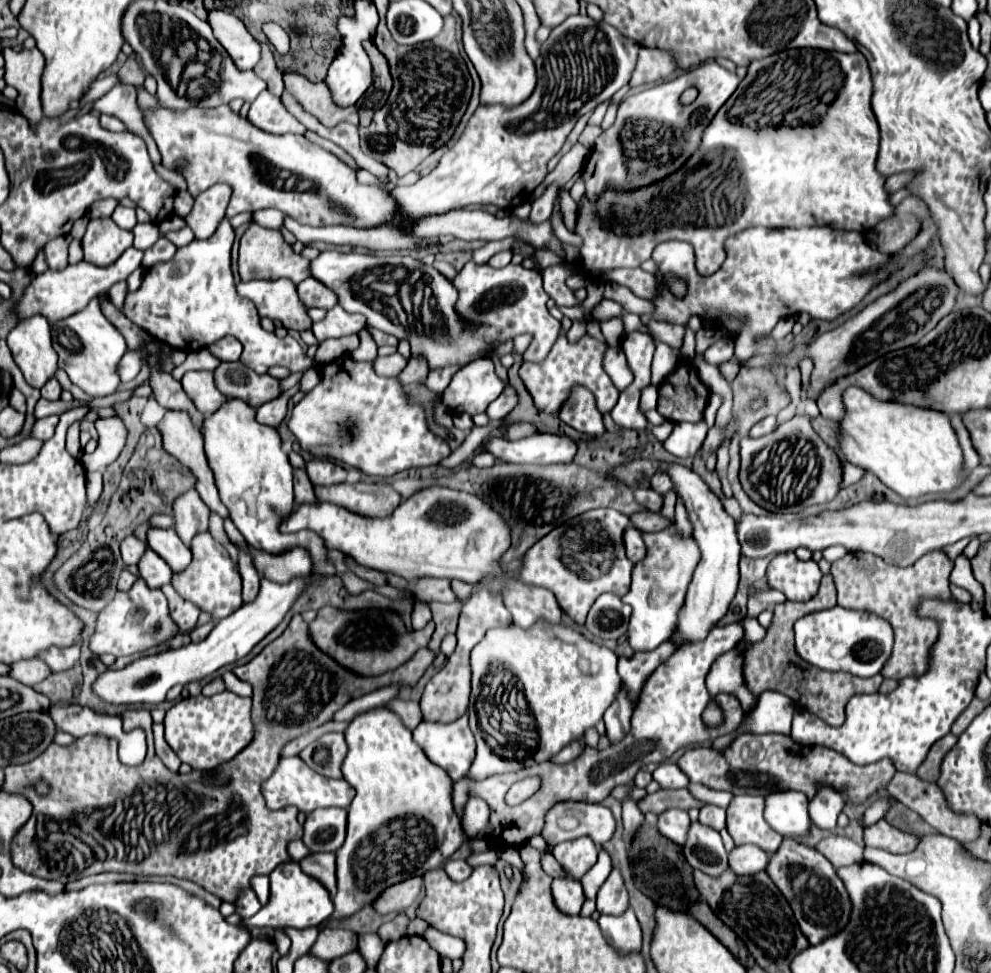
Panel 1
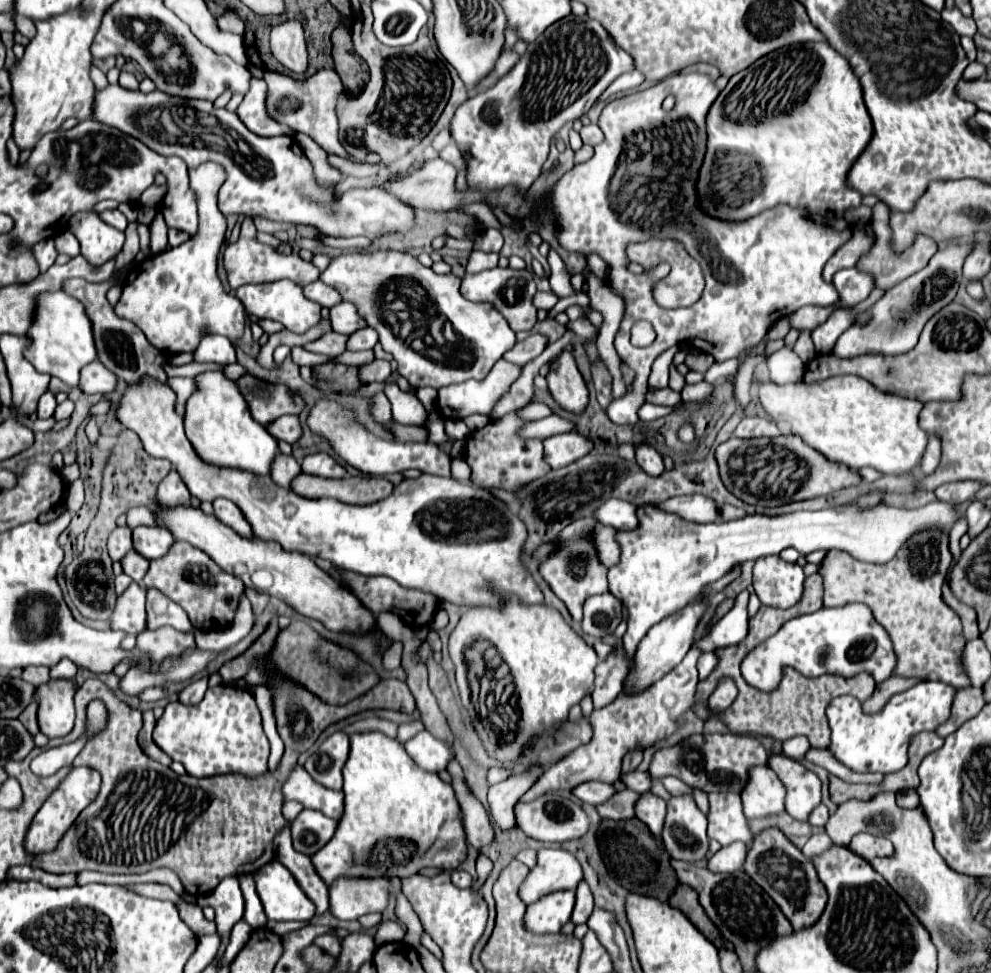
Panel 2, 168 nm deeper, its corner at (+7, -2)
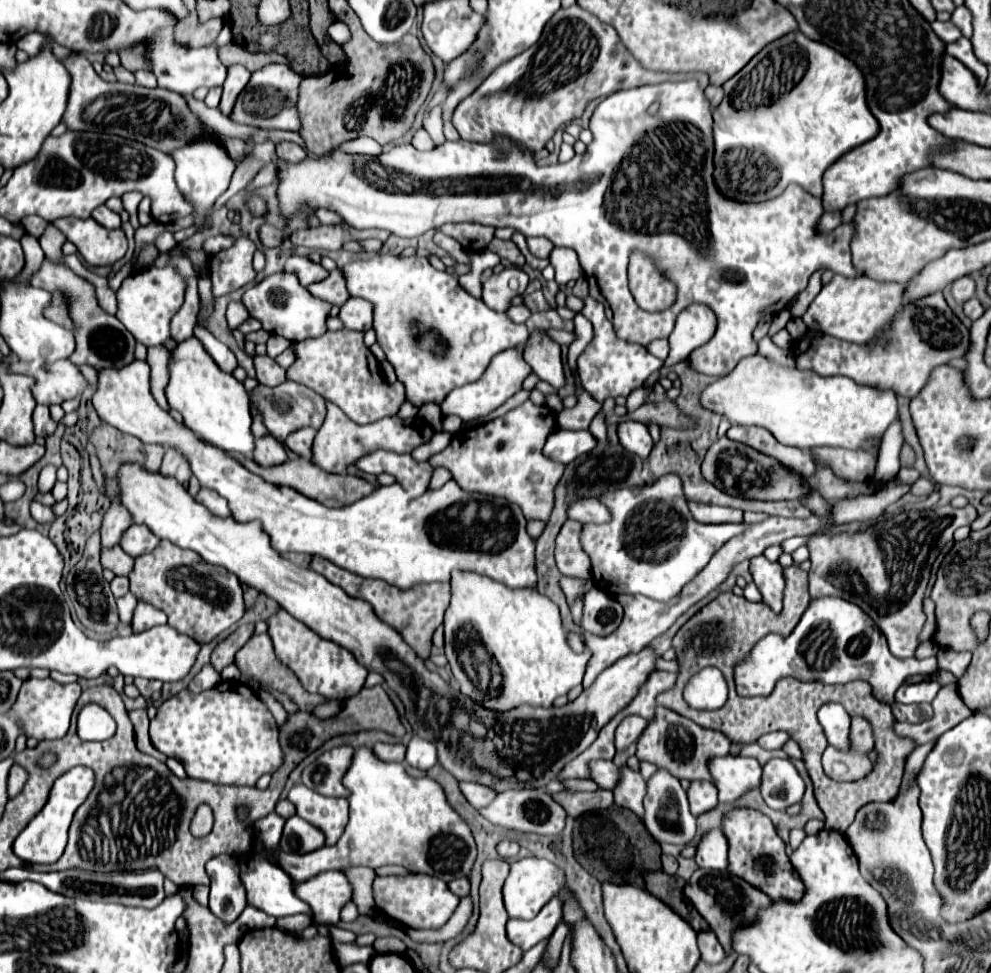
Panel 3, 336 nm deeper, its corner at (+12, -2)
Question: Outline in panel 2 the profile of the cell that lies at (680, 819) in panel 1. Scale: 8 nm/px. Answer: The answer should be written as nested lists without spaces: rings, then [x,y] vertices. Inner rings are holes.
[[[642,793],[634,807],[636,807],[634,809],[636,817],[644,821],[654,835],[660,835],[664,825],[664,815],[666,815],[666,801],[652,793]]]

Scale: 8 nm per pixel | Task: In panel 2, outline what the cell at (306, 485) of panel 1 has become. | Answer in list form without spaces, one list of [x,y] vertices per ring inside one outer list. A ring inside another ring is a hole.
[[[278,453],[272,461],[272,469],[270,469],[270,477],[274,483],[278,483],[280,487],[290,487],[290,481],[300,475],[300,465],[296,463],[296,459],[292,455],[282,455]]]

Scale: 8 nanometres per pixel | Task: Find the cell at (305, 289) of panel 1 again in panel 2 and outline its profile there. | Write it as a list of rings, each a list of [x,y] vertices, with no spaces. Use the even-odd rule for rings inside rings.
[[[314,281],[314,283],[310,283],[310,285],[306,285],[304,287],[304,295],[310,299],[310,301],[316,301],[316,303],[320,303],[322,307],[334,307],[334,305],[338,305],[340,301],[342,301],[342,297],[340,297],[340,293],[336,291],[336,289],[332,289],[332,287],[328,287],[326,283],[322,283],[322,281]]]

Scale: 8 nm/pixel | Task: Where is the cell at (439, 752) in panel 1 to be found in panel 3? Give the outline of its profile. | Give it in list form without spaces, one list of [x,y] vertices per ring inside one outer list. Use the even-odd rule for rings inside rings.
[[[413,735],[413,739],[407,745],[407,755],[405,761],[411,767],[417,767],[421,771],[431,769],[437,763],[437,747],[425,739],[421,739],[419,735]]]

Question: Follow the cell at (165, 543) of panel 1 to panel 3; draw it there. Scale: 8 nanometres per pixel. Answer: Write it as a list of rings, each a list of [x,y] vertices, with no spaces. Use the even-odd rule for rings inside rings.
[[[133,523],[121,539],[121,547],[125,553],[129,553],[131,557],[139,557],[145,553],[151,553],[157,545],[159,545],[159,537],[153,535],[145,525],[137,525]]]

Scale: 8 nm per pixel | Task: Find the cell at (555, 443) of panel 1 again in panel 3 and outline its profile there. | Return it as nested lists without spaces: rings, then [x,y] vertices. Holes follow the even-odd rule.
[[[557,429],[547,437],[543,453],[545,453],[545,457],[567,465],[573,459],[577,459],[579,455],[591,451],[595,445],[597,445],[597,441],[589,431]]]

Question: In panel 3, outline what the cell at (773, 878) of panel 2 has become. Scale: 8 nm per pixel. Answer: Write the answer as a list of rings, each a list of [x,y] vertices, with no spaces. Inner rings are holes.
[[[735,809],[725,815],[723,831],[729,841],[729,871],[755,885],[773,901],[799,901],[805,895],[805,885],[791,865],[785,843],[777,835],[769,817],[753,809]]]

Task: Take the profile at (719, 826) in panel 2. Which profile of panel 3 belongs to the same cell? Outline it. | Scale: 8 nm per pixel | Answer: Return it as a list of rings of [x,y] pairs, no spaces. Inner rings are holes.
[[[693,781],[687,795],[689,795],[689,805],[691,805],[693,817],[701,817],[703,813],[711,811],[719,803],[717,787],[707,781]]]

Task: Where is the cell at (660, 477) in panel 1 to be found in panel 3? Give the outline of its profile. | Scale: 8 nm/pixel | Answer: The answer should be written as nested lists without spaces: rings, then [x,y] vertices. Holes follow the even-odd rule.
[[[625,421],[625,423],[619,425],[617,435],[619,435],[621,445],[629,453],[639,455],[641,459],[649,457],[649,453],[653,449],[653,439],[651,439],[651,435],[649,435],[649,431],[647,431],[645,425],[641,425],[637,421]]]

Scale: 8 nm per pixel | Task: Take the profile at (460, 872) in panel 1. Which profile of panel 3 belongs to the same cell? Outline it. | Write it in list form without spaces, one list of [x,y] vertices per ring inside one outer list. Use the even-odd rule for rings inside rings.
[[[465,877],[453,879],[453,881],[449,883],[449,889],[451,889],[457,897],[465,897],[465,895],[469,895],[469,881],[467,881]]]

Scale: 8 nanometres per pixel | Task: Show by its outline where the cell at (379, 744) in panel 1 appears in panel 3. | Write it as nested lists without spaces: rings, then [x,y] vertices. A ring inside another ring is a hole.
[[[359,747],[343,777],[349,789],[349,823],[335,845],[313,853],[287,855],[279,851],[279,865],[295,883],[307,881],[323,871],[345,871],[349,867],[403,865],[413,873],[427,873],[443,881],[467,877],[477,857],[469,825],[449,805],[443,787],[433,779],[413,779],[403,763],[381,761],[371,747]]]

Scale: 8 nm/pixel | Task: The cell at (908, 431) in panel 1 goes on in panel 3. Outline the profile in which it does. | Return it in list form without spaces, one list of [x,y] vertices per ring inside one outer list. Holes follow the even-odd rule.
[[[759,353],[741,359],[729,375],[711,383],[701,393],[701,403],[727,417],[731,425],[765,427],[783,445],[799,449],[879,449],[887,427],[899,417],[893,391],[857,385],[849,377],[817,377],[809,371],[783,369]],[[869,441],[877,441],[877,445]]]

